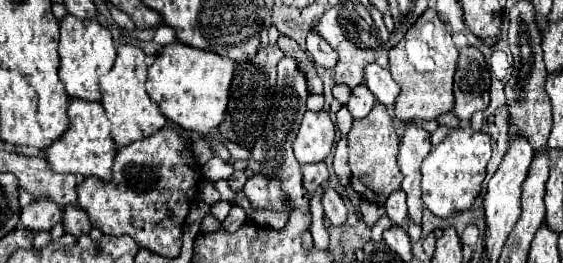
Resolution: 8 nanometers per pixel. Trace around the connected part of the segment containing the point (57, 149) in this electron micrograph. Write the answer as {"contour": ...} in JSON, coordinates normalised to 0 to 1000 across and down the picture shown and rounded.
{"contour":[[[126,376],[119,437],[126,452],[126,490],[83,567],[83,620],[91,627],[91,643],[98,643],[98,658],[172,673],[187,696],[197,688],[197,635],[208,582],[208,551],[197,521],[197,475],[179,392]]]}

